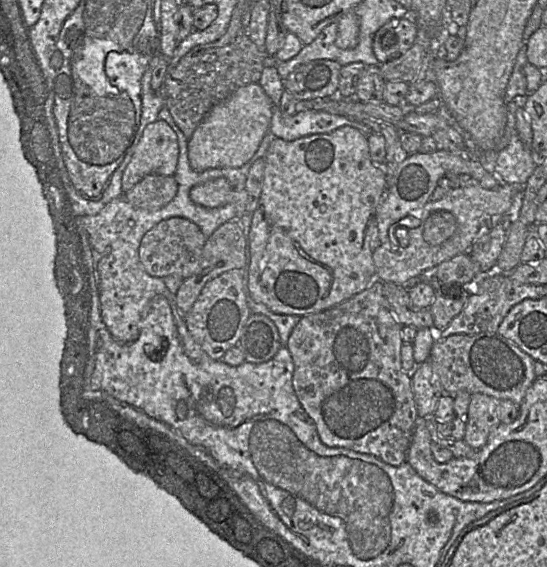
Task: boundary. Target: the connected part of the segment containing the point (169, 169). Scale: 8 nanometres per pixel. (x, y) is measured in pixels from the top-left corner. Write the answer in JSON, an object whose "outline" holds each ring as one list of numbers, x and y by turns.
{"outline":[[161,119,148,124,123,172,124,193,149,174,174,176,178,158,178,139,172,127]]}

